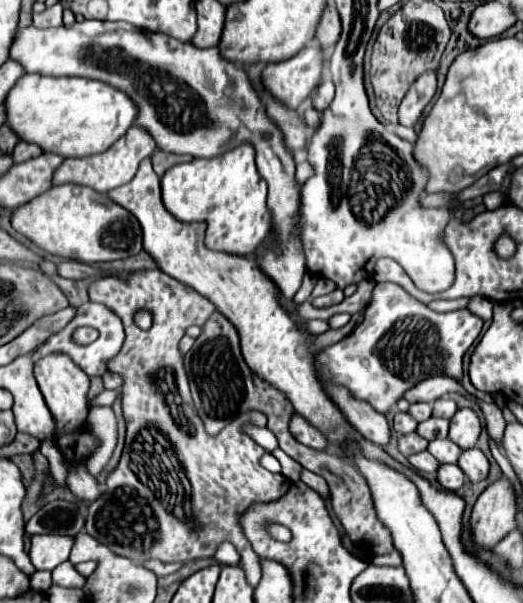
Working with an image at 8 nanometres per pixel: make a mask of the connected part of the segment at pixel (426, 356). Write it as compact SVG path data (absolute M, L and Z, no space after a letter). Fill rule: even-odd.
M377 283L361 325L349 337L327 347L319 355L319 365L327 381L345 385L353 397L387 413L405 391L427 377L449 375L461 381L463 355L481 333L481 327L483 319L467 309L437 313L395 283Z

